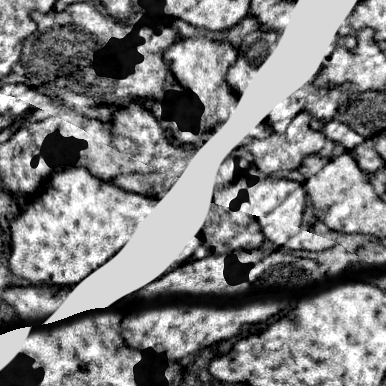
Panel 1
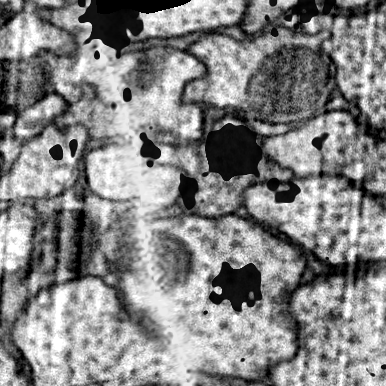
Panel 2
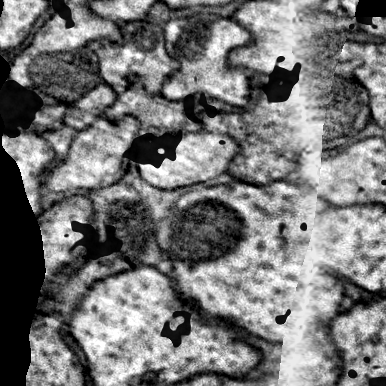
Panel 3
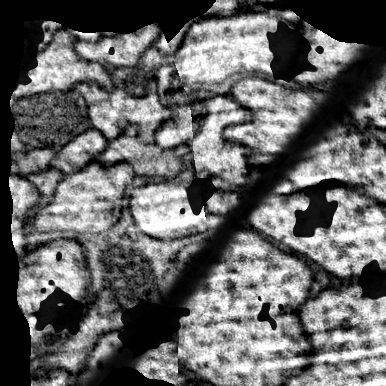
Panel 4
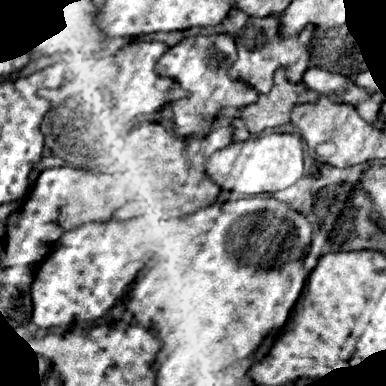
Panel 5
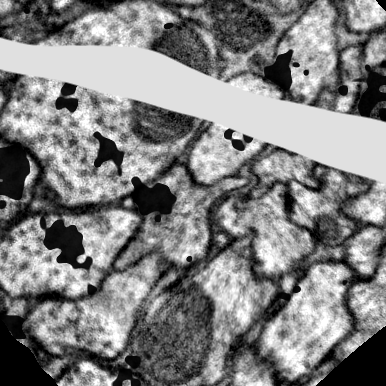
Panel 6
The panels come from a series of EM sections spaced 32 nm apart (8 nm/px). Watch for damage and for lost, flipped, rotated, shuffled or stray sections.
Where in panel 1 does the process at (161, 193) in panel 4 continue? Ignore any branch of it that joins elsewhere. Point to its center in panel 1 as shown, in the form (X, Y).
(277, 211)

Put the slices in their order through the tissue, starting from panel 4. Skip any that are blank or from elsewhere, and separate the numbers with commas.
4, 3, 2, 5, 6, 1

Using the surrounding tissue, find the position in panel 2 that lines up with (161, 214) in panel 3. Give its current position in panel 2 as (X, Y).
(111, 225)

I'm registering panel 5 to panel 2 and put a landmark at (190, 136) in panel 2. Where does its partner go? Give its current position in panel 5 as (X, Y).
(188, 130)

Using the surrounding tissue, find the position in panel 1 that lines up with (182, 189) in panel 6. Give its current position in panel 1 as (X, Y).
(242, 220)

